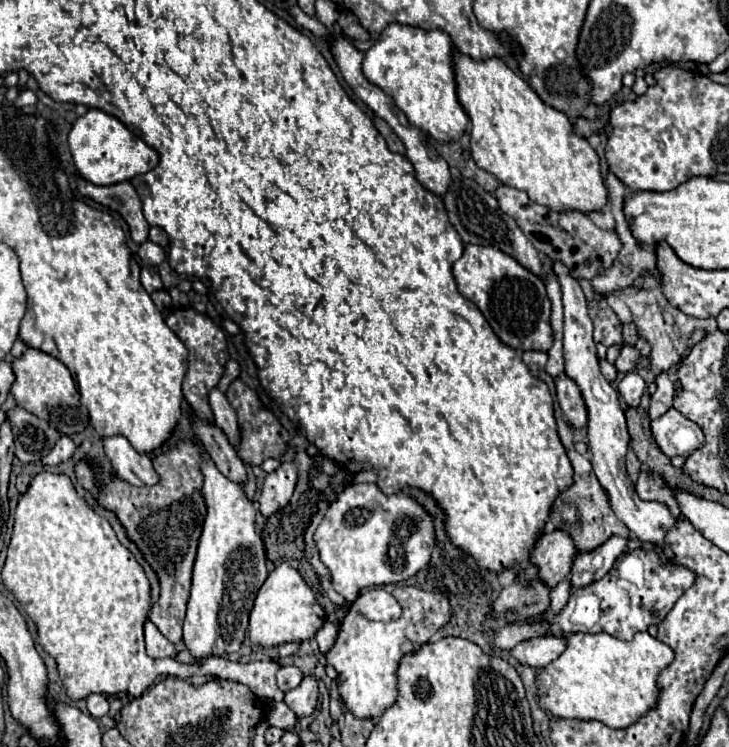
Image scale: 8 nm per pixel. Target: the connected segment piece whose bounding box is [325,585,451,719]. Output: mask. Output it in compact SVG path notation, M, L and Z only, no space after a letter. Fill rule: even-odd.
M397 585L393 597L401 603L403 615L399 621L373 623L367 617L349 611L339 625L337 641L325 655L337 671L339 697L343 699L349 713L357 719L373 719L383 715L397 699L397 669L399 659L415 651L421 643L427 643L431 635L441 629L449 617L449 601L441 593L423 593L425 599L411 599L405 585Z

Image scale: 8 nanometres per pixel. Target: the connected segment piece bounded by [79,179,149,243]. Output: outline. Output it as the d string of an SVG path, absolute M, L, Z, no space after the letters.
M81 179L79 181L79 193L85 197L91 197L93 201L97 201L109 209L119 211L121 217L127 221L129 231L131 231L131 239L135 243L147 241L149 223L143 217L141 199L129 181L115 183L109 187L101 187L101 185L93 185L93 183Z

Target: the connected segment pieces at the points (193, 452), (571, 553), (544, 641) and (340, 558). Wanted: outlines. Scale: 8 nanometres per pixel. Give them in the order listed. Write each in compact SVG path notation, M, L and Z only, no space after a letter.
M177 439L171 449L155 453L153 467L159 475L159 483L153 487L133 487L121 477L111 477L105 485L99 485L95 469L87 459L77 461L75 477L79 485L83 485L83 489L91 493L101 507L117 515L117 519L127 531L127 537L137 545L145 561L155 571L161 585L161 593L159 601L151 609L149 619L171 643L177 643L181 641L181 625L189 601L191 571L201 527L205 521L205 499L201 495L201 449L195 441Z
M557 529L539 539L537 549L531 555L531 561L539 567L539 577L549 587L555 587L571 573L575 555L577 549L571 535L563 529Z
M547 635L547 637L535 637L521 641L511 653L517 661L527 663L529 667L545 667L551 661L555 661L565 651L567 637L565 635Z
M375 483L345 487L329 505L313 539L321 563L331 573L335 591L349 603L353 603L365 587L411 579L429 563L435 545L433 517L429 517L411 497L403 493L385 495Z

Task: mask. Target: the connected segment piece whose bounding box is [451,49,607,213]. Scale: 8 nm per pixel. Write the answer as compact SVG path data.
M457 49L451 55L457 99L471 121L471 155L501 183L525 191L535 203L557 211L597 211L607 203L599 157L587 139L573 135L567 115L545 105L503 59L475 61Z

